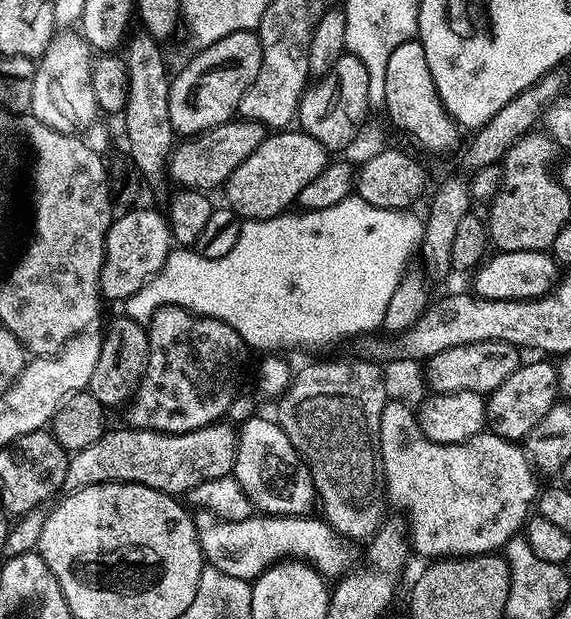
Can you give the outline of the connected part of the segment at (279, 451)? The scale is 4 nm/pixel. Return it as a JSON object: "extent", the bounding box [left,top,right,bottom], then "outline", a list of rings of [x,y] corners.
{"extent":[232,418,317,516],"outline":[[[248,418],[244,423],[239,423],[238,452],[232,474],[244,489],[244,494],[251,499],[253,507],[264,514],[308,516],[317,505],[316,481],[312,479],[309,463],[294,448],[279,421]]]}

